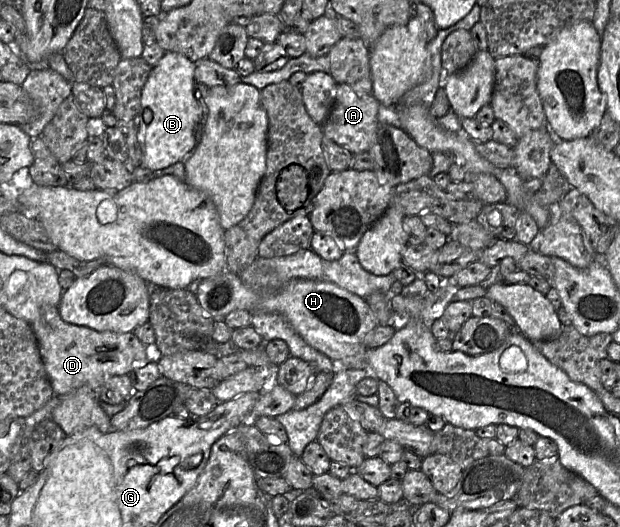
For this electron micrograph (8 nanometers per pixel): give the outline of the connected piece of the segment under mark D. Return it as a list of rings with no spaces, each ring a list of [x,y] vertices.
[[[44,306],[40,317],[31,327],[38,341],[54,396],[65,396],[82,386],[99,390],[110,377],[128,374],[132,369],[151,362],[146,359],[146,345],[133,332],[96,331],[67,323],[61,318],[57,306]]]

